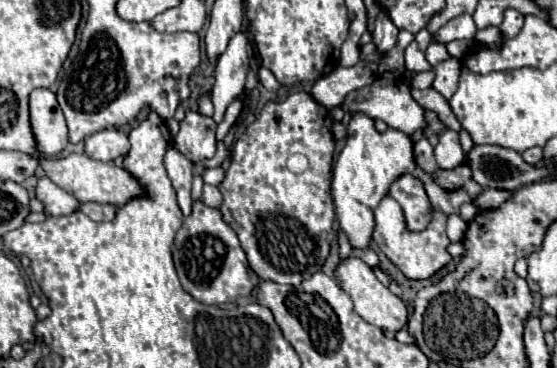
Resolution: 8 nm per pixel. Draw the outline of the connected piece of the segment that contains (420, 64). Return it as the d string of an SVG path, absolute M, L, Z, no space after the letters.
M416 42L408 44L404 56L406 56L406 68L408 68L408 72L418 74L418 72L424 72L424 70L432 70L430 62L424 58L424 52L420 52L420 48L418 48Z

